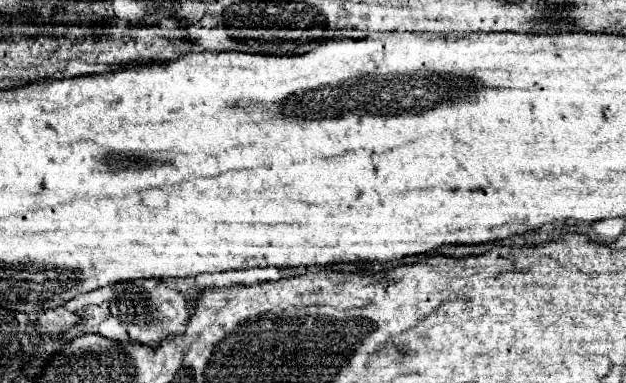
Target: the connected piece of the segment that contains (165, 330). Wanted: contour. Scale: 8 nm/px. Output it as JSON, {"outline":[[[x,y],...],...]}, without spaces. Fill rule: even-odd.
{"outline":[[[119,281],[111,289],[115,293],[115,297],[109,303],[111,315],[121,321],[121,325],[127,329],[131,339],[139,343],[149,343],[151,347],[155,347],[159,345],[161,339],[165,339],[165,335],[181,333],[185,329],[185,323],[189,319],[189,309],[187,309],[185,297],[179,291],[173,291],[161,283],[145,291],[135,281]]]}

